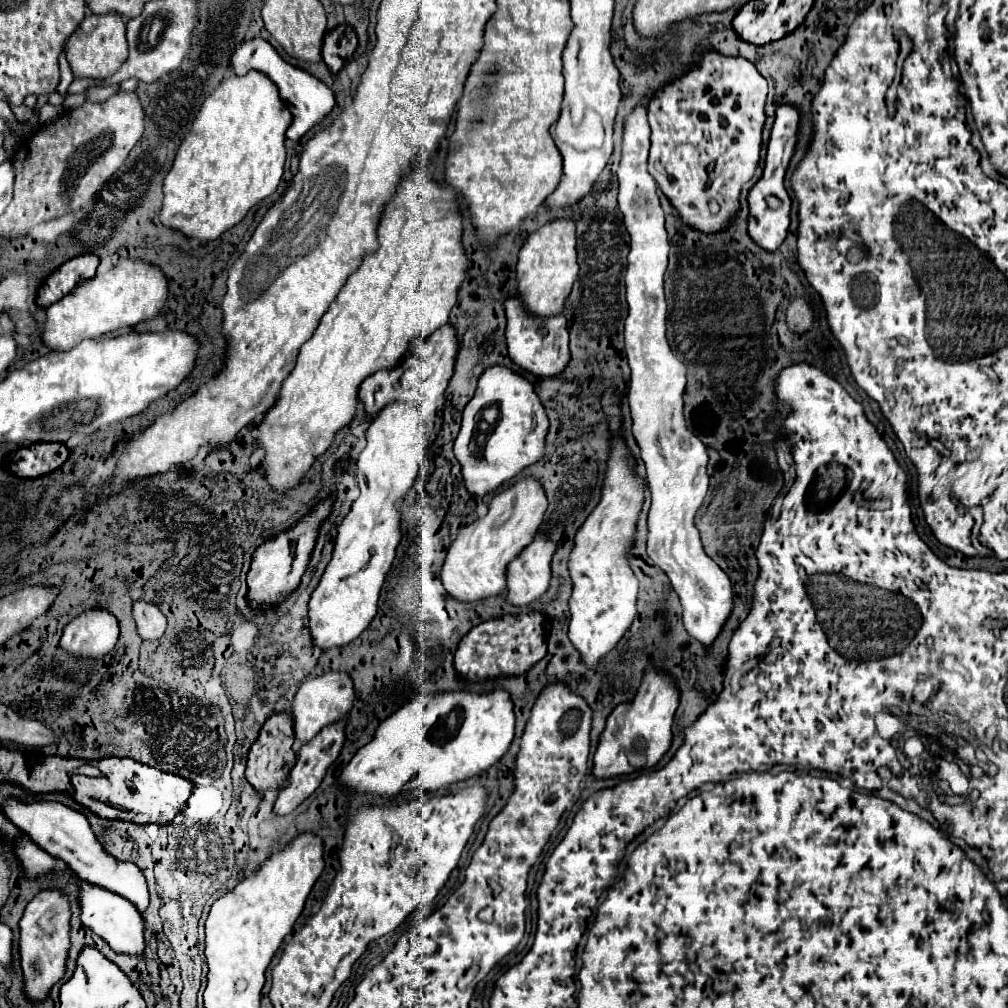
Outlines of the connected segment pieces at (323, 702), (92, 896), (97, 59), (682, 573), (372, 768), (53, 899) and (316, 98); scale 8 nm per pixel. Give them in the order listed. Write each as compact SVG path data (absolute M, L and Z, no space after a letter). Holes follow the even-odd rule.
M330 671L320 677L312 677L312 679L304 681L300 685L300 689L294 697L294 705L292 705L292 719L294 719L294 731L296 731L294 749L298 751L304 743L308 743L312 737L316 737L322 731L322 727L342 719L350 711L352 699L354 699L354 685L350 681L350 675L344 671Z
M90 883L80 885L80 897L82 897L82 923L88 925L96 935L100 935L114 951L128 953L128 955L140 955L144 951L144 923L142 915L130 905L130 901L118 897L116 893L110 893L106 889L100 889Z
M106 13L106 15L88 15L78 25L78 29L66 41L66 59L74 73L74 77L90 77L90 79L108 79L116 73L116 69L128 57L128 43L126 43L126 25L120 15Z
M636 107L624 125L622 159L618 167L618 203L624 213L624 225L630 233L630 253L626 271L628 317L624 323L626 355L630 365L628 405L632 415L632 433L640 447L640 459L646 465L650 489L648 509L648 557L668 577L684 607L686 631L710 649L724 629L732 609L732 583L728 575L704 553L700 533L694 527L694 515L708 491L706 447L688 431L682 415L682 395L686 387L686 367L674 357L666 341L666 299L664 271L668 265L668 235L664 229L664 211L656 195L656 181L648 171L650 127L646 107Z
M494 689L490 693L474 691L446 691L446 693L418 693L414 701L402 705L398 713L386 717L378 725L374 739L358 749L340 775L340 783L362 793L376 793L392 797L404 789L424 789L436 791L450 783L466 781L488 767L496 765L500 757L508 751L514 737L514 703L510 693L504 689Z
M62 889L40 891L24 909L24 915L20 919L18 953L20 953L20 967L24 977L24 993L34 1003L46 1001L50 995L50 989L66 973L66 959L70 951L70 917L72 917L72 911L70 911L68 893L64 893ZM46 913L48 913L48 929L40 925Z
M260 37L246 39L242 45L234 47L234 53L230 53L230 67L232 67L234 73L248 73L250 69L256 69L256 71L264 73L266 77L270 77L274 81L274 85L278 85L278 93L282 95L282 101L286 101L286 105L288 105L288 109L292 113L292 123L286 129L286 137L290 141L298 141L324 115L328 115L332 111L334 103L336 103L334 101L334 93L322 81L318 81L310 73L306 73L302 69L296 69L290 63L286 63L276 53L276 49L268 41L264 41Z

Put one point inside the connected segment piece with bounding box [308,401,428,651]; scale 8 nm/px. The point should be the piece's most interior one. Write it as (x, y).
(342, 606)

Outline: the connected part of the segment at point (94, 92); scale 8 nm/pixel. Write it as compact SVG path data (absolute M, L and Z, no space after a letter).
M110 85L110 87L90 87L88 89L88 101L106 101L112 93L118 93L118 85Z

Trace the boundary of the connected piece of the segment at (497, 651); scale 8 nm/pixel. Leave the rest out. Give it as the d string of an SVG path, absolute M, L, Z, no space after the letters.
M540 611L520 613L520 615L502 615L476 625L458 645L454 665L460 675L476 681L486 679L498 673L522 673L528 671L546 655L546 627L550 619Z

